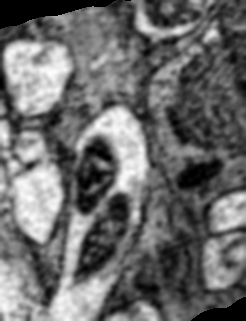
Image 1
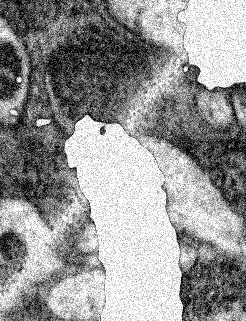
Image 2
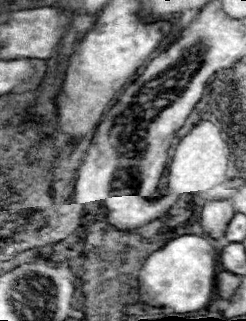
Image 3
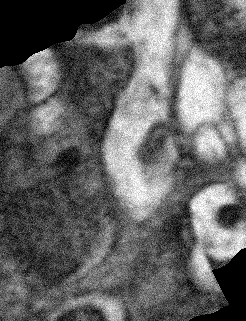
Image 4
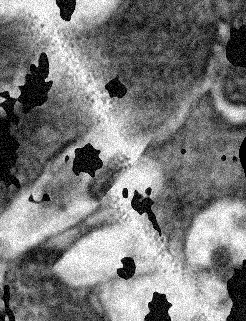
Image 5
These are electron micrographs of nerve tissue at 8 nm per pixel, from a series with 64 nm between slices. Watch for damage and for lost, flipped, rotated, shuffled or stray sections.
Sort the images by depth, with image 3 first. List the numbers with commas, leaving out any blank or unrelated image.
3, 1, 5, 4, 2

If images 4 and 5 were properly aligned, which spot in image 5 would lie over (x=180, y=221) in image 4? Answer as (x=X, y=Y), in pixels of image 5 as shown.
(x=172, y=211)

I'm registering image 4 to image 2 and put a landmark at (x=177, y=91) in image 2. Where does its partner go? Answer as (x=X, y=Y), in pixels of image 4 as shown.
(x=53, y=152)

